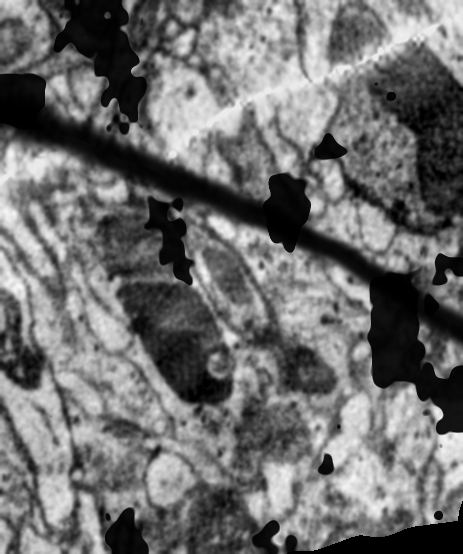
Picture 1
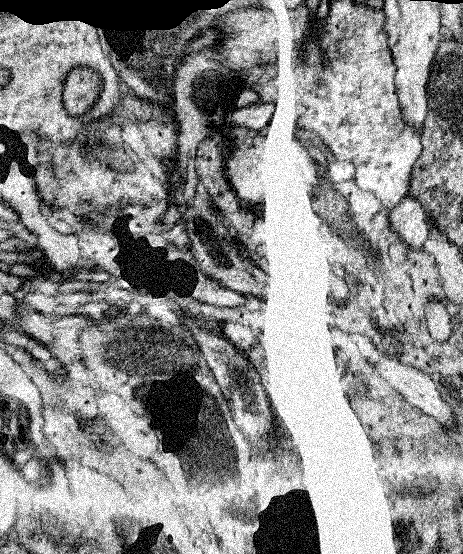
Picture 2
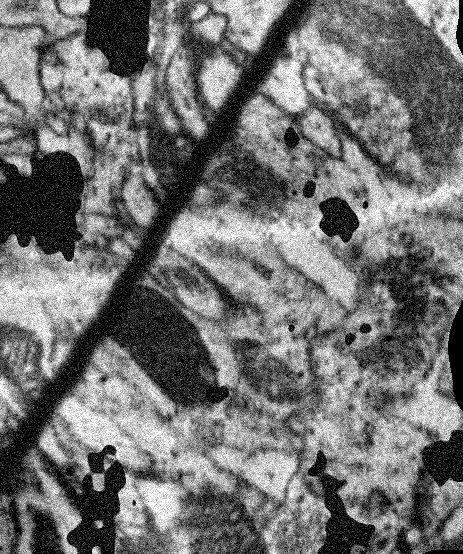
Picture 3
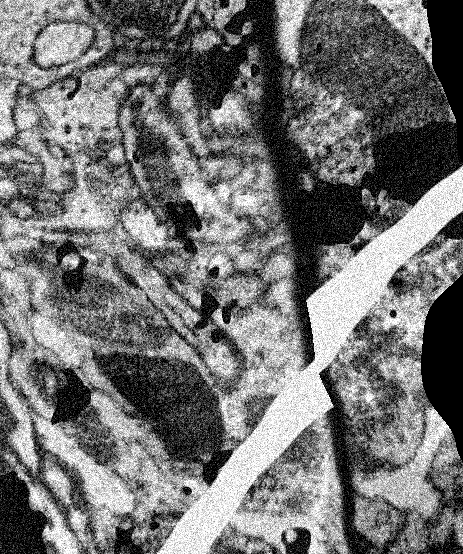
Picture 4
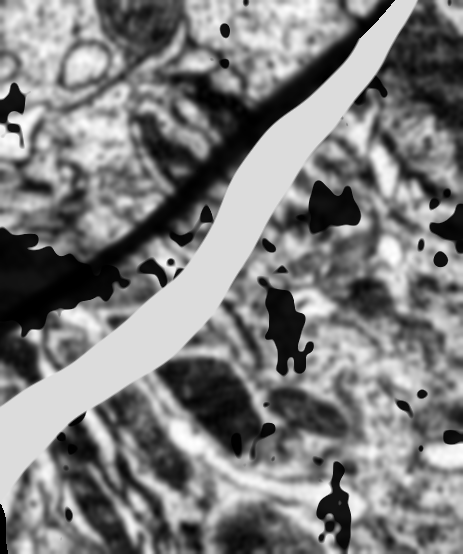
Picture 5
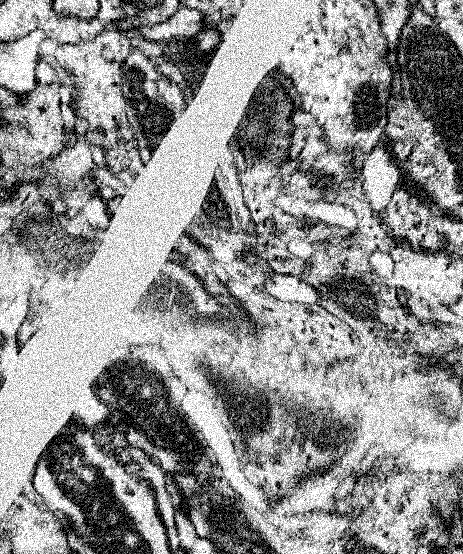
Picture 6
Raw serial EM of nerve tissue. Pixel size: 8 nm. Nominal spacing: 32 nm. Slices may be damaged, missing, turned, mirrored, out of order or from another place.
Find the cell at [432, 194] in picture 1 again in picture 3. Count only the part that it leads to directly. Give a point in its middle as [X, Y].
[401, 99]

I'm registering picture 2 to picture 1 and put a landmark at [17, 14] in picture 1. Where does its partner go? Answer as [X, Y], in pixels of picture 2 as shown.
[84, 63]

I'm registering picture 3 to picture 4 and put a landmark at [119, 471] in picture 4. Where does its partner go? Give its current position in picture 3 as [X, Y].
[115, 415]

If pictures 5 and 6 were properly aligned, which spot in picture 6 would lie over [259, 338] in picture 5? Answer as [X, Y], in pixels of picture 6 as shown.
[266, 318]

